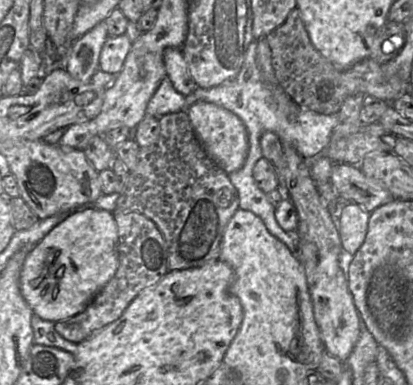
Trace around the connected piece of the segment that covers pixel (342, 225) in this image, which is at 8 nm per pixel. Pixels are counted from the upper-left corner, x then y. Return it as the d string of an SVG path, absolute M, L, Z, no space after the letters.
M354 202L340 207L338 229L342 248L354 255L365 241L370 213Z

